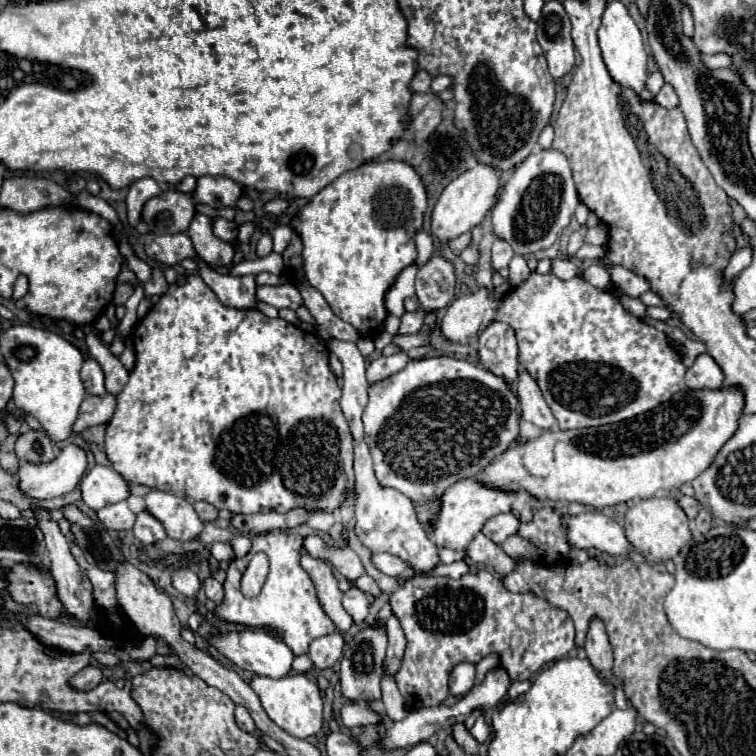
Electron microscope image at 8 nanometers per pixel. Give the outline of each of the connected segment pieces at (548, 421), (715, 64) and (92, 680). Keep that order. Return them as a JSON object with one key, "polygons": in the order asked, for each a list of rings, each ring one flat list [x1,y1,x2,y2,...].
{"polygons":[[[526,371,520,373,520,377,518,377,516,393,522,403,522,419,526,419,542,429,550,429,556,423,548,403,544,401,544,397,540,393,540,387,536,385,536,381,532,377,528,377]],[[718,53,718,55,700,55,702,63,708,67,708,69,720,69,720,67,728,67,732,61,728,61,728,57,724,57,724,53]],[[90,665,90,667,84,667,82,671,78,671,68,683,70,683,70,687,74,687,76,691,90,691,90,689,94,689,100,681,102,681,102,669,96,667,96,665]]]}

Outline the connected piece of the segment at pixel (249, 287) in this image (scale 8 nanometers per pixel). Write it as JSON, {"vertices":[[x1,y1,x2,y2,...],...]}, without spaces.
{"vertices":[[198,259,200,277,204,283,216,293,220,303,226,307,236,309,252,309,256,305,256,281,254,275,246,277,232,277,232,275,220,275,210,265,204,265,204,261]]}

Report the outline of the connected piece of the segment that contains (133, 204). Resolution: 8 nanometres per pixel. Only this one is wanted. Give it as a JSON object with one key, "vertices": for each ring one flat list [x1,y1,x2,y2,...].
{"vertices":[[144,177,136,183,130,185,128,197,126,197,126,205,128,205,128,225,136,227,138,219,140,219,140,209,144,207,144,201,160,195,164,189,150,177]]}

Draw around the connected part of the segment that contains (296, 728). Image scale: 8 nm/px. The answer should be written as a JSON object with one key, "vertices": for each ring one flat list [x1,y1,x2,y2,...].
{"vertices":[[300,673,282,677,282,679,254,675,250,681,250,687,260,697,262,707,268,713,268,717,280,729,284,729,288,735,298,737,298,739,306,739,306,737,316,735,322,729,322,693,320,693,316,681,312,681]]}

